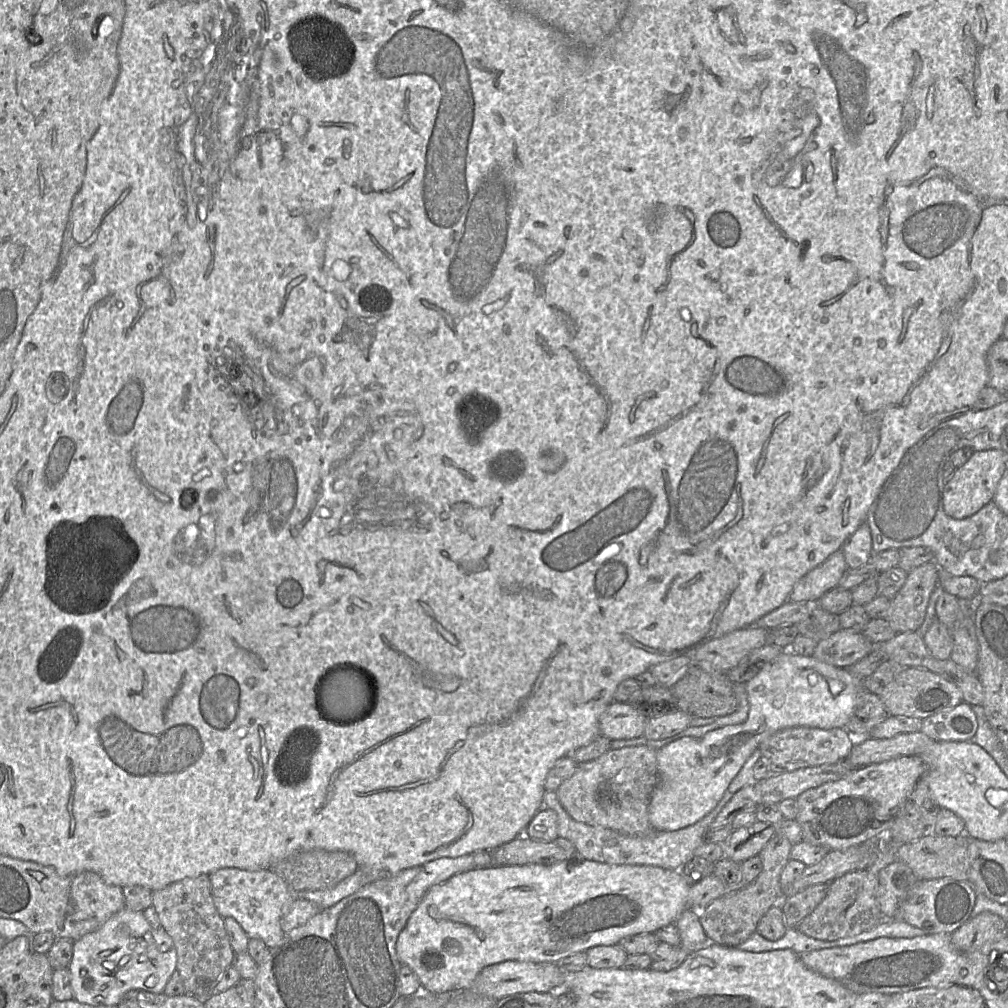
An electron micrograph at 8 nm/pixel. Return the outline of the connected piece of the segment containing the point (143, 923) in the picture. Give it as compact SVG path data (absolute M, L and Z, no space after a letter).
M124 907L110 917L98 929L74 942L73 956L68 969L74 1000L91 1005L119 1005L131 990L144 990L150 993L164 993L171 975L176 971L177 954L171 937L161 927L153 928L143 911L135 912Z

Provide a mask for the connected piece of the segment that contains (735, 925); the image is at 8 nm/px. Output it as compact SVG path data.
M776 832L758 854L762 860L762 871L751 883L728 888L723 896L712 901L699 911L699 918L709 943L735 946L756 932L761 917L774 905L781 902L780 876L790 859L792 844L783 834Z

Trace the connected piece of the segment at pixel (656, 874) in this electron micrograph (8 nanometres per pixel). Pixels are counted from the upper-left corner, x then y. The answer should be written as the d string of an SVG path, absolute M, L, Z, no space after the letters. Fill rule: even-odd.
M575 858L550 865L525 864L477 868L451 877L449 880L432 887L412 912L405 927L396 940L396 953L402 964L408 965L418 976L422 991L443 993L457 989L470 989L481 970L489 965L509 960L533 963L558 963L559 960L577 952L587 951L594 946L618 944L623 938L655 933L657 930L674 924L689 905L691 885L681 870L664 869L651 865L613 865L597 861Z

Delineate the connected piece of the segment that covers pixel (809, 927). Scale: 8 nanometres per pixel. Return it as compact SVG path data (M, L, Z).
M867 869L853 870L828 884L825 898L796 926L805 935L823 941L834 941L855 936L877 927L885 919L878 900L877 874Z

